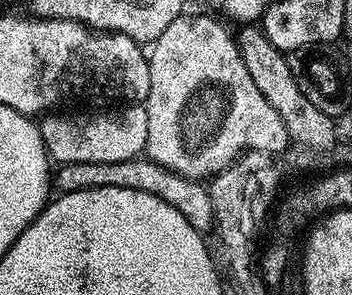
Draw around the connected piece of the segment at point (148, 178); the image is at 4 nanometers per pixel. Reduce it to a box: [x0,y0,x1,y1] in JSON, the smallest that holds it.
[54,156,214,232]

